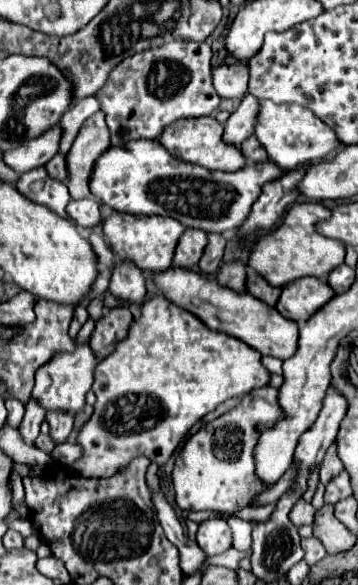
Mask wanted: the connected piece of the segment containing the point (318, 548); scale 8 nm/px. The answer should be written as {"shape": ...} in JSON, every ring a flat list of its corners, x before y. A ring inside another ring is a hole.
{"shape":[[314,538,302,540,302,548,304,548,304,560,308,562,308,566,318,564,318,562,326,556,326,550,324,550,322,544,318,544,318,540,314,540]]}

